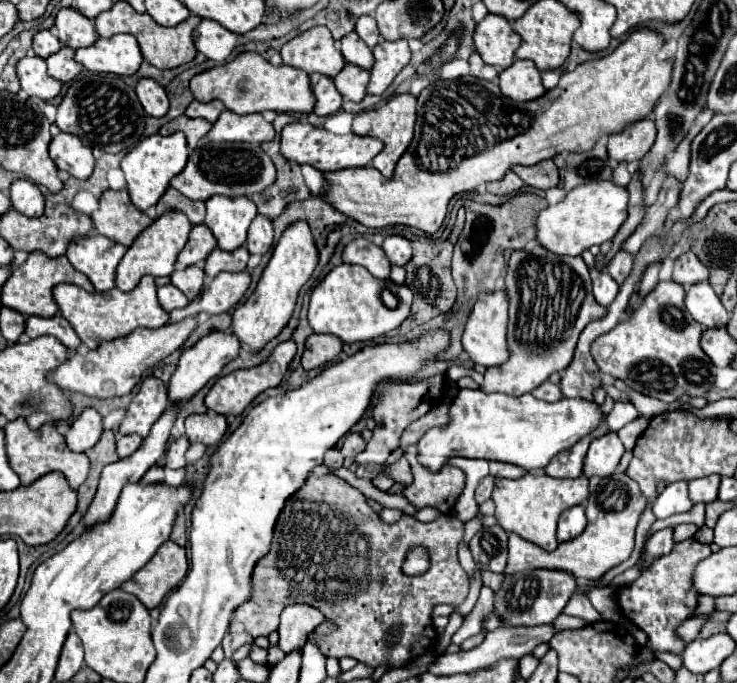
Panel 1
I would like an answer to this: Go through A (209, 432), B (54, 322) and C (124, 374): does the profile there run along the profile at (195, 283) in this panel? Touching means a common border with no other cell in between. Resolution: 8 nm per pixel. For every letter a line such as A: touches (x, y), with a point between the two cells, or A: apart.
A: apart
B: apart
C: apart

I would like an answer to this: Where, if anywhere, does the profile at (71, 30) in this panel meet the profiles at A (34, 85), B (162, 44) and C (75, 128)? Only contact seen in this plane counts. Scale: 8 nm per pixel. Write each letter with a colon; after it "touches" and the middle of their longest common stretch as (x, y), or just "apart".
A: apart
B: touches (95, 29)
C: apart

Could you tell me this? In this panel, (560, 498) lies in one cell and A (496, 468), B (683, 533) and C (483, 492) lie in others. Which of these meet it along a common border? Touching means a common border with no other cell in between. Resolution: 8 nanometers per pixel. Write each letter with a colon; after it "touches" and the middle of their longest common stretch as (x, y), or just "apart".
A: touches (512, 478)
B: apart
C: touches (493, 487)

